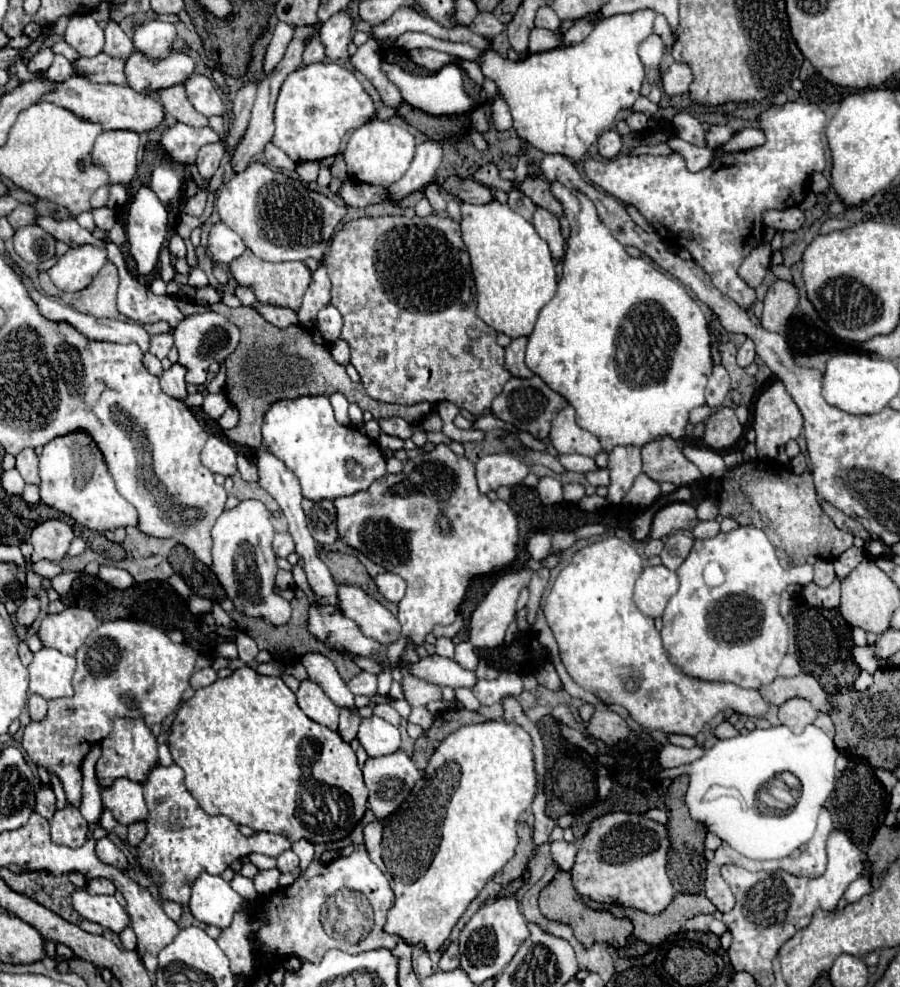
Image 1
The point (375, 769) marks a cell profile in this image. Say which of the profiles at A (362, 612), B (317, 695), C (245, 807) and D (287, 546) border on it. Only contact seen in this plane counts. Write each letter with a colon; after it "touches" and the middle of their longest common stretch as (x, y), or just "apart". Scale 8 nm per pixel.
A: apart
B: apart
C: touches (365, 786)
D: apart

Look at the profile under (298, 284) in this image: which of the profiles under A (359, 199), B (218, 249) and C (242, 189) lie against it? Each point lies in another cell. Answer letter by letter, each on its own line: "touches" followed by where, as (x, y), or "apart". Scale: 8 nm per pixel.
A: apart
B: touches (237, 257)
C: touches (272, 261)

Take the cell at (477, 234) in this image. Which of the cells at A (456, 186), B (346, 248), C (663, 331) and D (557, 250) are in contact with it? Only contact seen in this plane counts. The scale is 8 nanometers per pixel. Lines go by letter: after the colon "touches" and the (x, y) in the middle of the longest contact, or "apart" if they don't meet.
A: touches (479, 203)
B: touches (474, 280)
C: touches (544, 305)
D: touches (544, 240)

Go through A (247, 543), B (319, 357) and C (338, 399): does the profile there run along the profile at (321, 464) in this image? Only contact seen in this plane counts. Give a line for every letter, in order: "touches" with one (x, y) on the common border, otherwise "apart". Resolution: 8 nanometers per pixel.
A: apart
B: touches (285, 399)
C: touches (334, 416)

